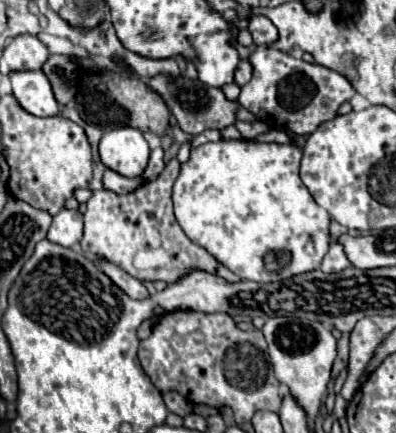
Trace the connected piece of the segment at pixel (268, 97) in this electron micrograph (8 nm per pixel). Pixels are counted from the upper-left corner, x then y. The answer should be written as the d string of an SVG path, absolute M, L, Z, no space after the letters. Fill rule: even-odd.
M257 46L249 54L247 60L253 68L253 78L241 88L241 94L239 94L241 106L251 110L253 114L265 114L263 122L267 122L273 128L295 134L295 136L311 134L323 122L333 120L337 116L339 106L355 94L353 86L349 86L349 80L343 78L341 74L337 74L325 66L297 60L277 48ZM275 106L285 106L285 124L283 126L275 124L275 118L273 118Z

